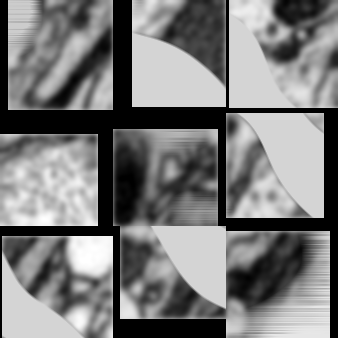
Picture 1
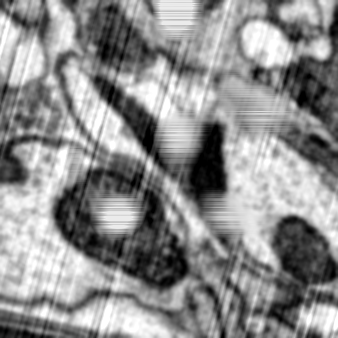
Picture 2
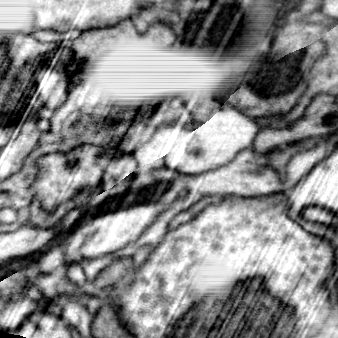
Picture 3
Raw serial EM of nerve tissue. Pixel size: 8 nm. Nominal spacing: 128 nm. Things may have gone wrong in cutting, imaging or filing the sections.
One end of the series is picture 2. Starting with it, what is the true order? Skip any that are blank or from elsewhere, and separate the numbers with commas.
2, 3, 1

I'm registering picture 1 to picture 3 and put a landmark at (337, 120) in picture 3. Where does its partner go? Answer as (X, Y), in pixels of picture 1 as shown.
(188, 186)

